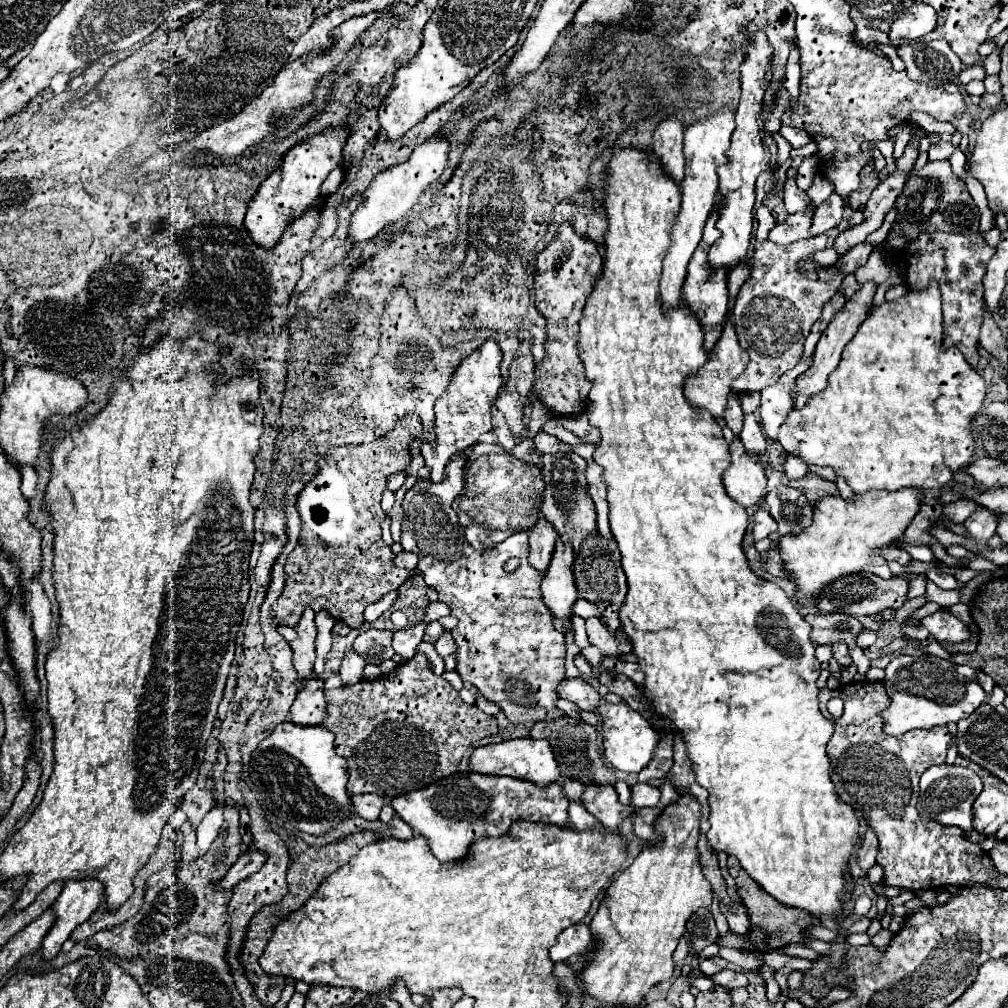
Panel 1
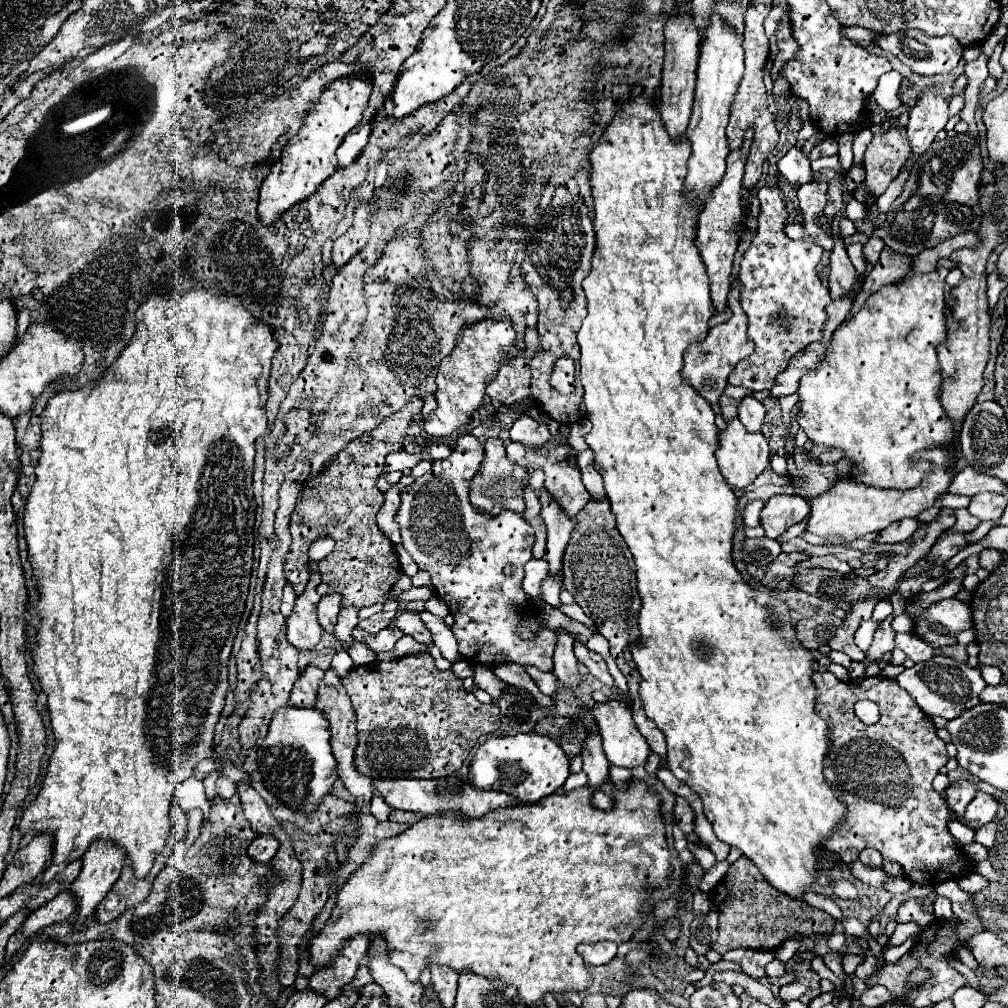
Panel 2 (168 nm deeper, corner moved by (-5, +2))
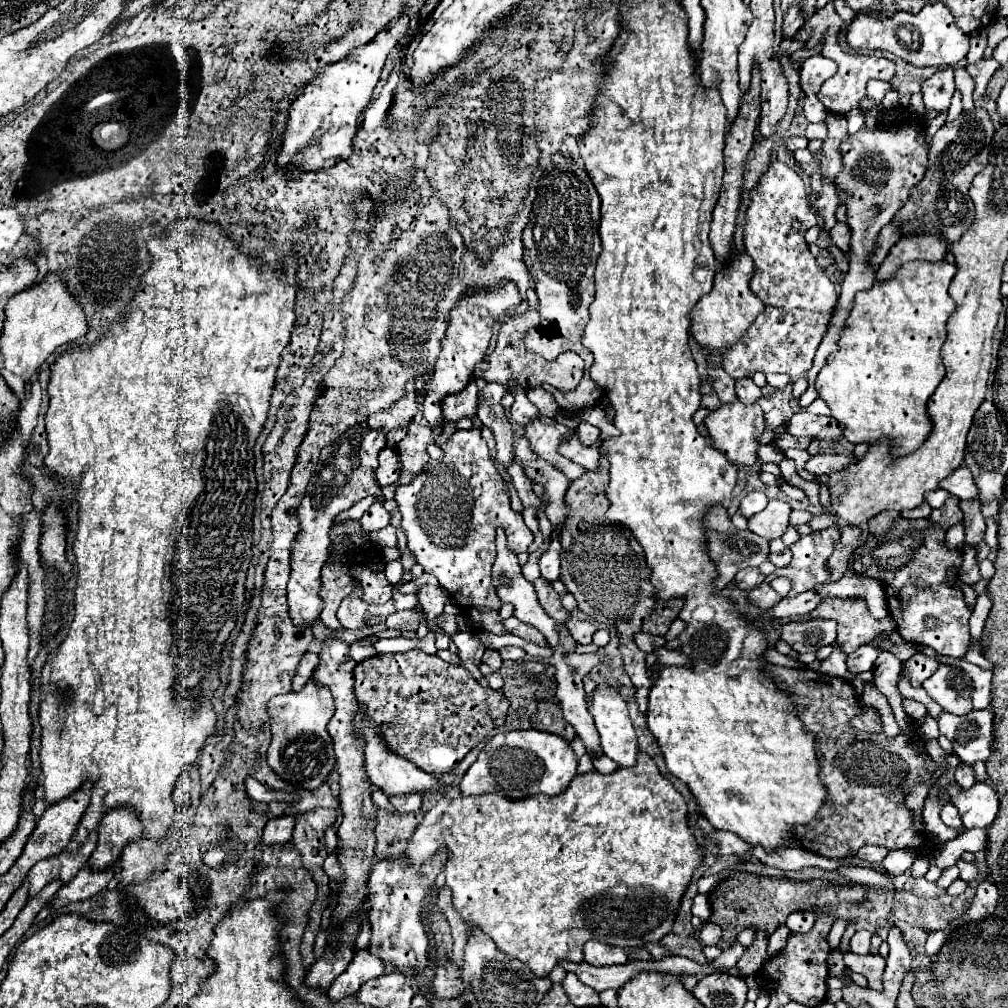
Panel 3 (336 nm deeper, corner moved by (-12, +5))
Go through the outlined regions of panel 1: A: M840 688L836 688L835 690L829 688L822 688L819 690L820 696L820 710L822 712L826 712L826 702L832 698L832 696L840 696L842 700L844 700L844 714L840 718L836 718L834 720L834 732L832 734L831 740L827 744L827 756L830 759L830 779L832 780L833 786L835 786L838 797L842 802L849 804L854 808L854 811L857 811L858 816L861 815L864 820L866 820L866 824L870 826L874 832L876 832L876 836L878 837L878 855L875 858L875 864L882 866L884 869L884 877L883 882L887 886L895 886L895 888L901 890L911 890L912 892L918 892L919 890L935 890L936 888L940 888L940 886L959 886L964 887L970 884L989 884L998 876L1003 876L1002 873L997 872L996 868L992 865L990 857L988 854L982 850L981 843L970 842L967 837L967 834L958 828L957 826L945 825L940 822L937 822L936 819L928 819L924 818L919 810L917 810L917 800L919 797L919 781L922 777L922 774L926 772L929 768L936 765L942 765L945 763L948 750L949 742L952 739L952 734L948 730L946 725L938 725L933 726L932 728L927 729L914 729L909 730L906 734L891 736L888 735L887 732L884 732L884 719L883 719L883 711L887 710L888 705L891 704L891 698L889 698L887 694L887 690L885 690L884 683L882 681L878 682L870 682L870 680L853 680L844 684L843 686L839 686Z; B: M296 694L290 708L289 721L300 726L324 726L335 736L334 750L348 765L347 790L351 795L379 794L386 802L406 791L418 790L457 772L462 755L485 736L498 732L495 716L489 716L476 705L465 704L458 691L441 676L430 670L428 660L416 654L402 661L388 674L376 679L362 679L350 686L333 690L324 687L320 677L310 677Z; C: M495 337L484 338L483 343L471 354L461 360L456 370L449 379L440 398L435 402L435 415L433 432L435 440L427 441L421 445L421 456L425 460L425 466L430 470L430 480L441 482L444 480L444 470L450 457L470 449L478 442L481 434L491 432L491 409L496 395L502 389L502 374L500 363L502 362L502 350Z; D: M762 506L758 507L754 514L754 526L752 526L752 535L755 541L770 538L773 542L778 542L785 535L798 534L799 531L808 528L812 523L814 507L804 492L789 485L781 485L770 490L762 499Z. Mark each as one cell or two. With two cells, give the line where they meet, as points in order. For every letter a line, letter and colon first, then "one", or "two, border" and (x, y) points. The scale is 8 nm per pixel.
A: one
B: two, border (325, 689), (325, 712), (321, 724)
C: one
D: two, border (763, 505), (776, 524), (775, 530), (769, 537)

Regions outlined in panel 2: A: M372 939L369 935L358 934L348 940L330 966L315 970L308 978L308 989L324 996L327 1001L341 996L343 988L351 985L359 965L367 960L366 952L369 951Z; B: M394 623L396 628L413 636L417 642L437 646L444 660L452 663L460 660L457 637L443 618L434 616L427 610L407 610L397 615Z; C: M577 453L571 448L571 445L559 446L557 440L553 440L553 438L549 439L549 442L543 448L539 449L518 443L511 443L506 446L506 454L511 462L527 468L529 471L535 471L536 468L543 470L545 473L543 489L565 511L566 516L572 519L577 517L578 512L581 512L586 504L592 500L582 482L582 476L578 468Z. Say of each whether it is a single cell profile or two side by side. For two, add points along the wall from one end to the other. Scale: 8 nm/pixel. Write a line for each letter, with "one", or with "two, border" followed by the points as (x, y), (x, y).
A: one
B: two, border (419, 612), (418, 615), (428, 629), (433, 644)
C: one

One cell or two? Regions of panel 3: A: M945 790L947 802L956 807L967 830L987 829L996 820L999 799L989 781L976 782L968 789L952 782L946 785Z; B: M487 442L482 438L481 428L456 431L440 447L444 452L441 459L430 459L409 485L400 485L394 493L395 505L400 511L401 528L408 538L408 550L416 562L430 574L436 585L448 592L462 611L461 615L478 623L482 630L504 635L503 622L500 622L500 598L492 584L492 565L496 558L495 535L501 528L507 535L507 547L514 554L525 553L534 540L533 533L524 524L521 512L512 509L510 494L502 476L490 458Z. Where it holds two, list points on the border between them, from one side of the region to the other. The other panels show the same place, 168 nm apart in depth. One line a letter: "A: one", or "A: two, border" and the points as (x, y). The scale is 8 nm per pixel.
A: one
B: one

